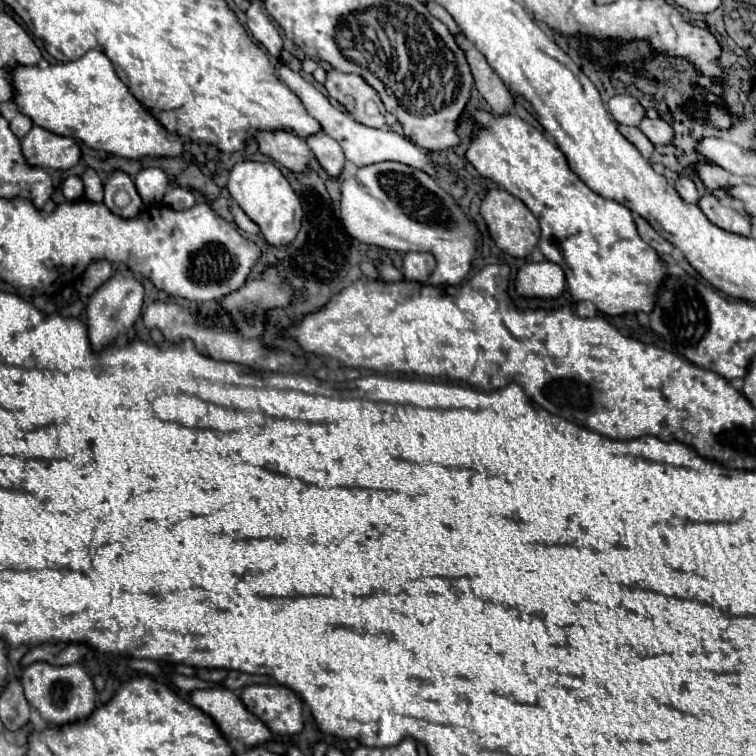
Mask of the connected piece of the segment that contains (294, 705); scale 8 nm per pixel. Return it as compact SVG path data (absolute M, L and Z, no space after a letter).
M251 684L243 688L241 702L275 736L293 736L303 730L301 698L281 684Z

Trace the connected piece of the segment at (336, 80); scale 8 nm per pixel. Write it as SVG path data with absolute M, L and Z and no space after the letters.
M329 70L325 88L331 98L337 98L337 102L355 116L357 122L373 128L385 124L385 106L379 94L361 76Z

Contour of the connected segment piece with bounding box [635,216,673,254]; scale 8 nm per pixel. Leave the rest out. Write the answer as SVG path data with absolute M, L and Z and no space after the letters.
M637 216L637 218L635 218L635 226L637 226L639 236L641 236L653 250L657 250L657 254L671 254L673 246L671 246L659 232L655 232L647 220L643 220L641 216Z

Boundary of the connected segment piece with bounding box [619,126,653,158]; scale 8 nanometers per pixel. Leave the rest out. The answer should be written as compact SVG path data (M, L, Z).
M619 126L619 132L631 142L637 146L637 150L645 156L645 158L651 158L653 154L653 144L649 142L649 138L639 130L639 128L633 128L633 126Z

